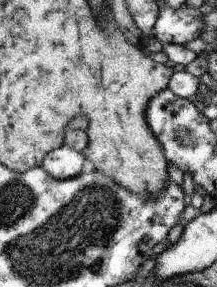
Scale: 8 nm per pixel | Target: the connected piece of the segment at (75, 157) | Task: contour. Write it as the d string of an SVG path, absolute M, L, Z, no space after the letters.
M66 147L54 149L48 156L45 156L42 167L58 180L71 179L81 172L84 166L84 152Z

